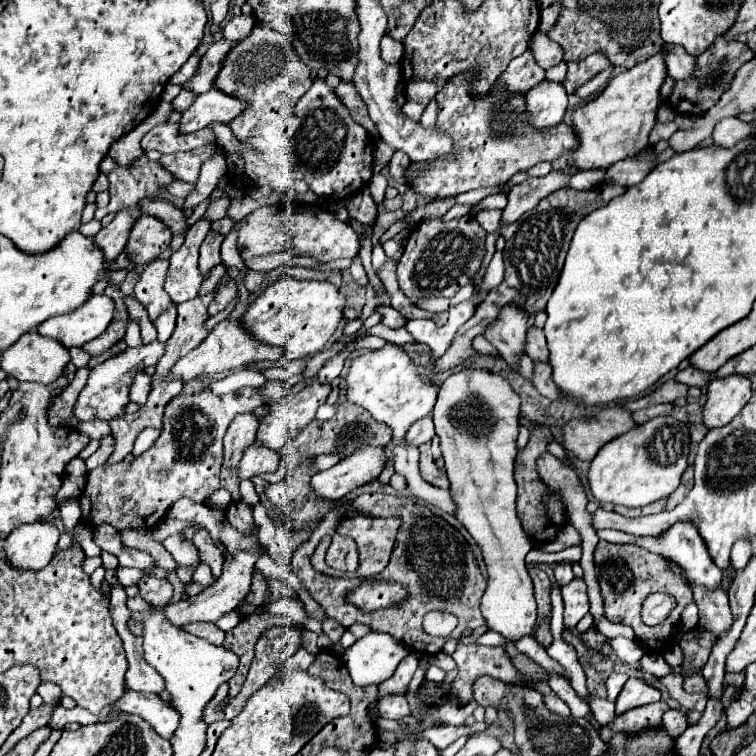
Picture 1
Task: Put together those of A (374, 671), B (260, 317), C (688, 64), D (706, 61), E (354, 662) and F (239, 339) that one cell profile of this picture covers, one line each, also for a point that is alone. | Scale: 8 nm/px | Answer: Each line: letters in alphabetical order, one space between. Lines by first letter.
A E
B
C
D
F

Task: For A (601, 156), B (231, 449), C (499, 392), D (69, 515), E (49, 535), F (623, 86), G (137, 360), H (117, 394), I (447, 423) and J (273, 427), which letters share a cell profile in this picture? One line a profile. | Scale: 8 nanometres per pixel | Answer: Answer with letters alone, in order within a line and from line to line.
A F
B
C I
D
E
G H
J

